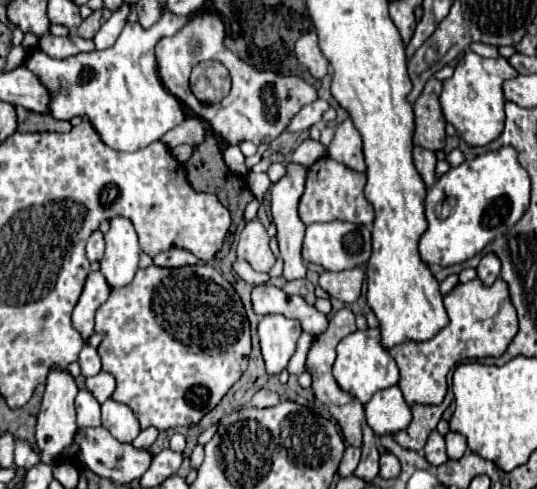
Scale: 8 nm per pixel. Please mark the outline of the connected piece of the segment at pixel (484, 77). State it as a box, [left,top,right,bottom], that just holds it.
[439,51,517,145]

